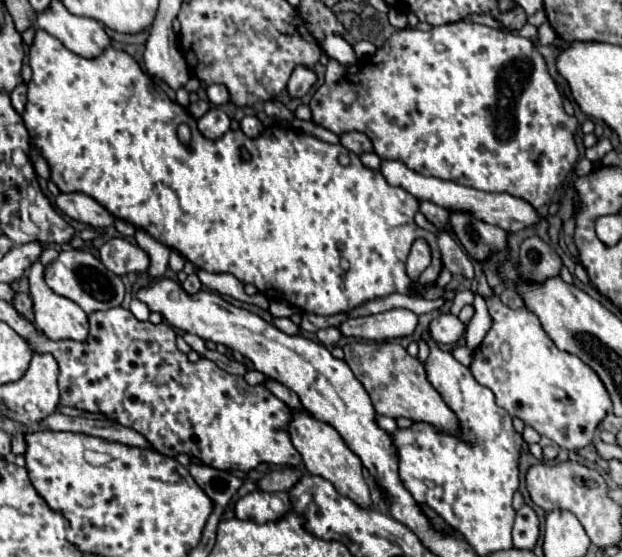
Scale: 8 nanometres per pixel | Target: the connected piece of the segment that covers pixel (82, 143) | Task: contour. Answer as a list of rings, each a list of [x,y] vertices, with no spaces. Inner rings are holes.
[[[38,29],[36,39],[30,47],[30,67],[32,67],[32,81],[28,83],[28,103],[26,111],[22,115],[24,125],[30,133],[32,143],[40,149],[44,159],[48,161],[52,181],[62,193],[86,193],[94,197],[100,205],[104,205],[114,217],[124,219],[132,223],[138,229],[148,231],[156,241],[168,245],[170,249],[178,251],[182,257],[186,257],[190,263],[194,263],[198,269],[206,269],[210,273],[232,273],[238,281],[242,283],[252,283],[262,295],[266,295],[272,301],[286,301],[294,307],[298,307],[304,313],[314,313],[314,315],[336,315],[350,311],[354,307],[360,307],[366,301],[386,297],[394,291],[398,293],[408,293],[410,291],[410,277],[406,273],[406,259],[410,253],[410,247],[416,239],[426,239],[426,243],[432,249],[432,263],[424,269],[420,275],[422,285],[432,285],[436,283],[440,269],[442,269],[442,259],[440,259],[440,249],[438,241],[430,231],[420,229],[414,223],[414,213],[418,211],[418,201],[404,191],[402,187],[388,185],[384,175],[380,171],[368,169],[360,163],[358,155],[348,151],[342,145],[330,145],[324,143],[312,135],[306,135],[298,129],[292,127],[282,127],[282,125],[270,125],[264,129],[264,133],[256,139],[248,139],[242,131],[228,131],[224,137],[212,141],[206,139],[198,127],[194,117],[190,117],[178,103],[172,103],[168,95],[152,81],[150,75],[146,75],[140,65],[124,51],[116,51],[114,47],[108,47],[100,57],[96,59],[82,59],[68,51],[56,37],[48,35],[46,31]],[[180,123],[186,123],[192,129],[192,149],[184,147],[180,139],[176,137],[176,129]],[[240,149],[246,149],[250,153],[250,161],[240,159]]]

